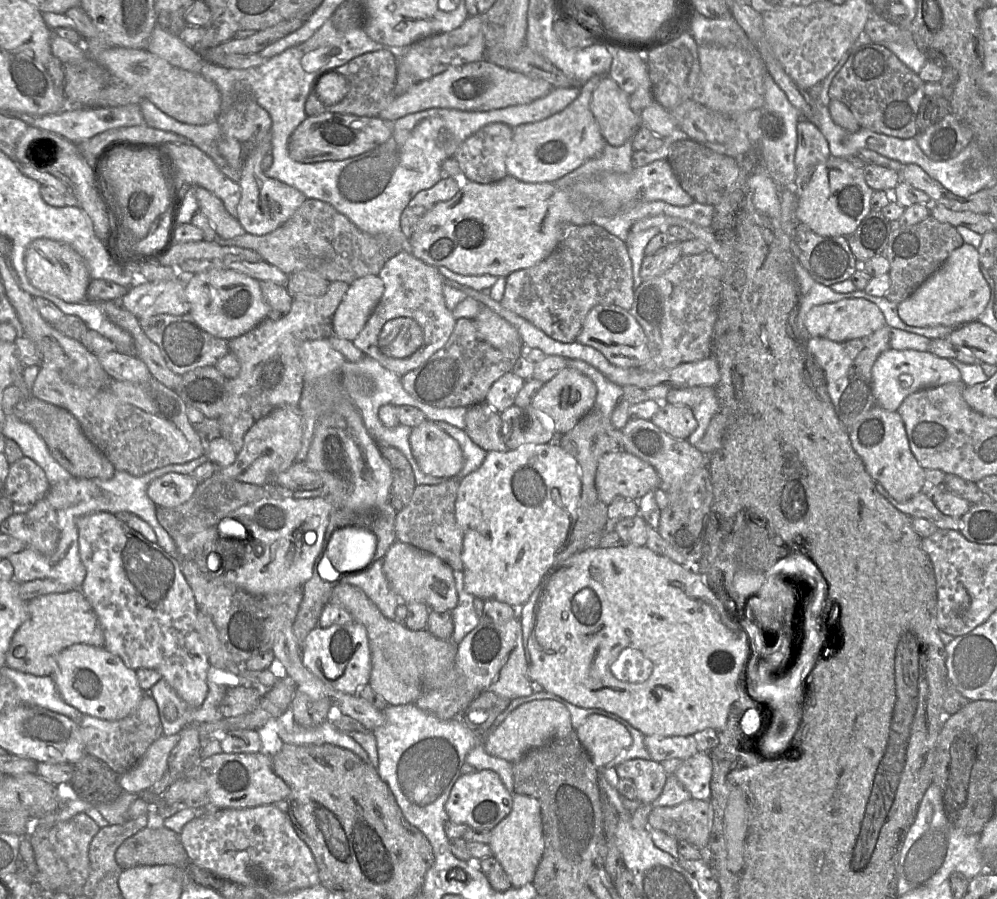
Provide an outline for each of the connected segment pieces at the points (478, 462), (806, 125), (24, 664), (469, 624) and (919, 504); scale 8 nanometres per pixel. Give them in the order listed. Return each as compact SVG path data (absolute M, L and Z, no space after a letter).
M436 421L434 424L454 438L461 447L464 457L464 465L457 476L457 480L463 479L482 465L487 452L477 446L464 430L442 421Z
M808 120L797 124L797 146L794 156L796 172L825 161L830 156L829 145L820 130Z
M81 588L41 595L27 604L26 619L11 640L6 665L35 676L51 676L55 669L55 657L75 644L105 647L105 635L100 621Z
M454 570L452 574L458 593L458 604L450 612L454 623L451 642L458 645L466 635L480 624L480 617L476 614L474 608L475 597L467 593L464 589L463 571Z
M876 483L876 489L898 510L911 518L924 518L933 523L938 529L955 531L960 531L961 529L961 518L954 518L943 514L936 507L935 503L927 497L924 491L918 493L908 501L899 502L880 483Z

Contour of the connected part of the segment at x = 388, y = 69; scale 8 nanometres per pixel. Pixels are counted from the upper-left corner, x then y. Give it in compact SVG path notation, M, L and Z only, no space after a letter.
M387 49L368 52L351 59L348 63L334 69L343 75L348 83L349 90L345 97L336 104L326 104L318 96L314 88L311 89L305 102L307 116L315 116L325 112L352 114L356 116L376 117L394 99L394 87L397 75L397 58Z

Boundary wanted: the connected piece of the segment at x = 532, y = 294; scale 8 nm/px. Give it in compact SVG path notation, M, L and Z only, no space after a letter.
M596 223L566 226L558 245L546 258L534 266L510 273L505 280L501 306L562 343L576 341L586 315L596 305L615 305L629 311L635 292L632 262L625 242Z

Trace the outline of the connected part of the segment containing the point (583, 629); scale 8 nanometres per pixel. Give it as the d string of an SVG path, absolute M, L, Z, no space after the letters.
M646 546L596 547L568 557L541 585L543 590L533 610L528 638L530 681L539 683L544 691L558 695L575 706L599 708L616 714L645 736L688 736L706 728L720 731L725 727L730 709L738 699L738 685L742 683L745 674L749 659L749 640L738 618L728 611L725 603L709 588L699 572L693 572L658 555Z

